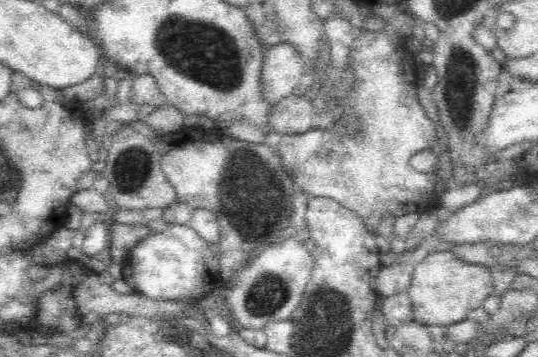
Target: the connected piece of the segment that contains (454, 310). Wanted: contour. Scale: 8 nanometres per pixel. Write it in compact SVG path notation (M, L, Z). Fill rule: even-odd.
M436 251L416 265L406 293L410 297L416 323L448 329L464 321L470 311L480 309L484 301L494 295L494 279L490 269L484 265L464 263L452 251Z

